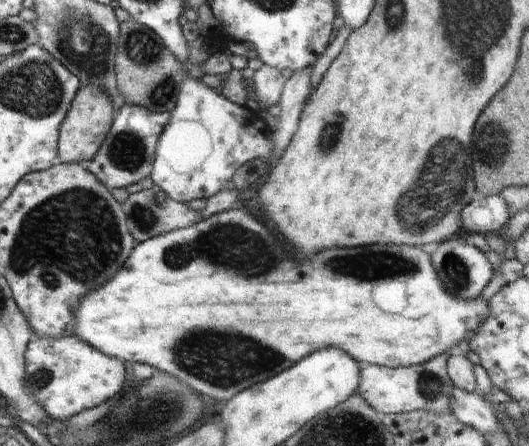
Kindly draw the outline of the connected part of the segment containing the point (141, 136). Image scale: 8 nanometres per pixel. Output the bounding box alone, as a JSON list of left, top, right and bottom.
[88,104,171,189]

